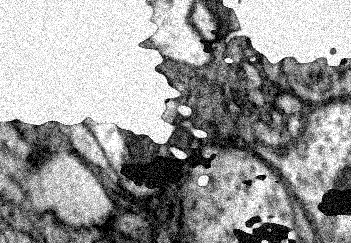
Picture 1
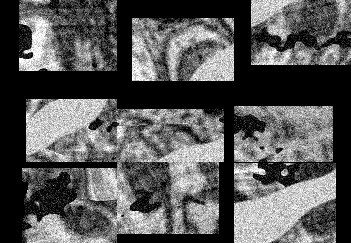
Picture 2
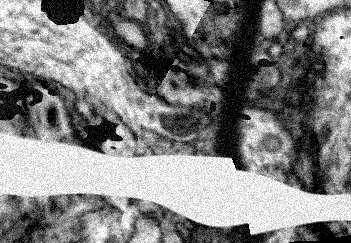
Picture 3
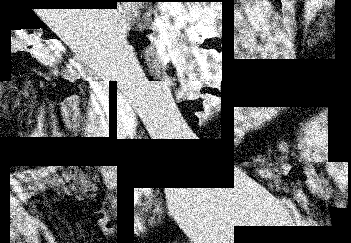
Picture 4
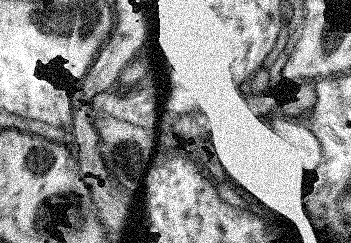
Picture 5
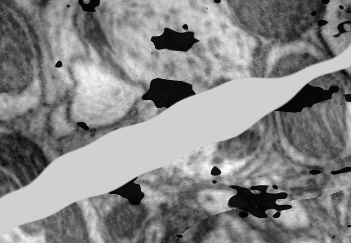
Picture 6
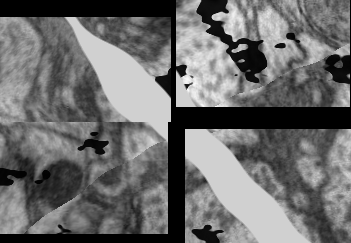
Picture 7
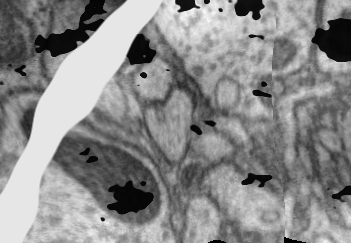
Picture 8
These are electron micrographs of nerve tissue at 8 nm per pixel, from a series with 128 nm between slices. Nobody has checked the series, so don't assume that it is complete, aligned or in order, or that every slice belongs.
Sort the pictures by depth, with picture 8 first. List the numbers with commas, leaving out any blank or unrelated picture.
8, 4, 6, 2, 5, 7, 3, 1

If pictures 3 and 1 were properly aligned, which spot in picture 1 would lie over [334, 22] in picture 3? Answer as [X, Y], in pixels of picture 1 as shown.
[329, 110]

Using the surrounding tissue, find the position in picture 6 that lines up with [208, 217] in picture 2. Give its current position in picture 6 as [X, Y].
[109, 103]

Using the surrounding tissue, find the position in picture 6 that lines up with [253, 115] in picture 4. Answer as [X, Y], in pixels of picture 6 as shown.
[224, 66]

